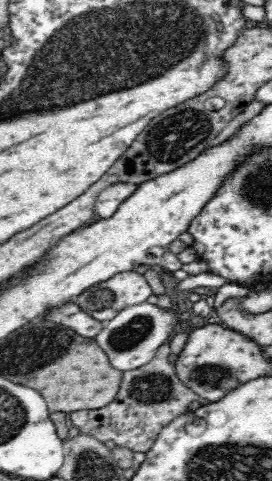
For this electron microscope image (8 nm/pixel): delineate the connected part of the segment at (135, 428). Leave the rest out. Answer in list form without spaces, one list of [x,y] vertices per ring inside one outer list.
[[[166,341],[157,349],[150,363],[122,374],[120,389],[112,403],[96,410],[71,412],[67,415],[69,425],[76,427],[80,434],[95,438],[102,444],[112,441],[118,448],[133,453],[151,451],[162,429],[174,419],[189,413],[190,405],[199,399],[176,376],[174,364],[167,360],[170,353],[169,342]]]

